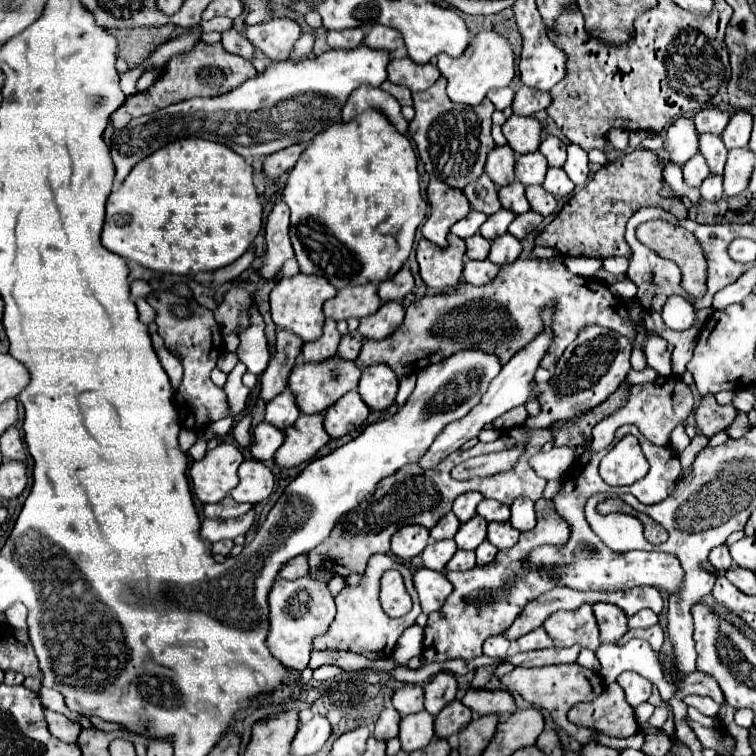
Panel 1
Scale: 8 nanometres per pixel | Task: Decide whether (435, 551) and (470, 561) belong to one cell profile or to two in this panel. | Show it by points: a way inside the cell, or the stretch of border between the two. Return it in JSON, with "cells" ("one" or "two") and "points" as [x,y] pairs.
{"cells":"two","points":[[445,571],[446,564],[448,564],[448,562],[452,559],[452,556],[454,556],[454,554],[459,549]]}

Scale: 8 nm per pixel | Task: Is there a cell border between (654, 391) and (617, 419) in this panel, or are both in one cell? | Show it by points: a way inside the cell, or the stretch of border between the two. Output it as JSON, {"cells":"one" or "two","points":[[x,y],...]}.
{"cells":"one","points":[[634,405]]}

